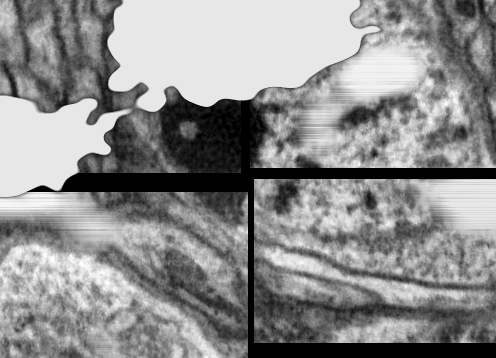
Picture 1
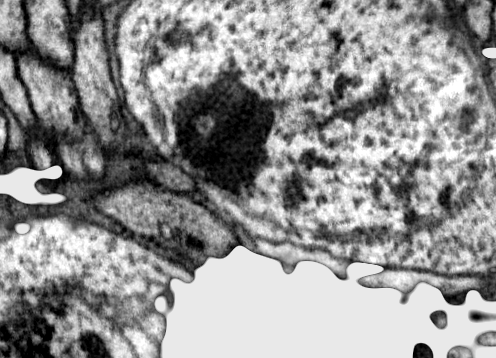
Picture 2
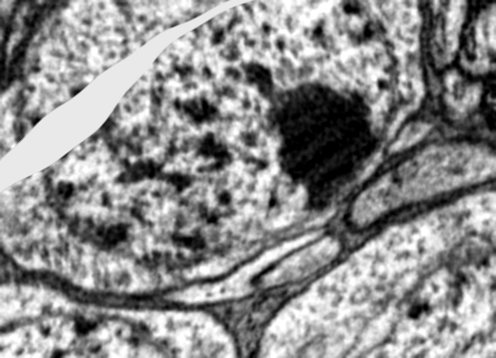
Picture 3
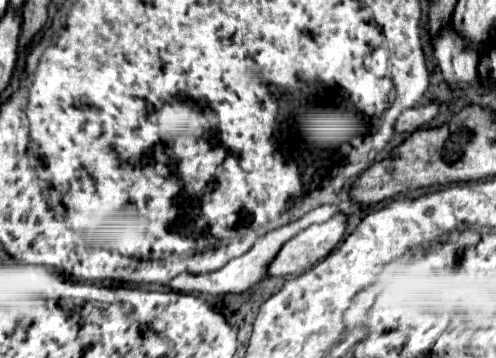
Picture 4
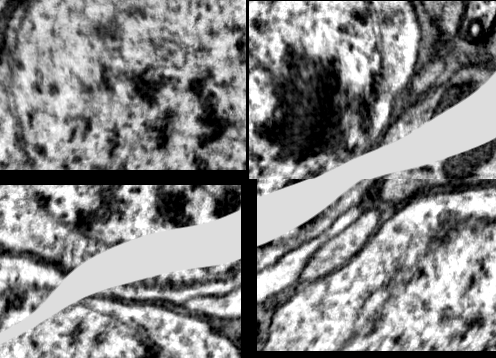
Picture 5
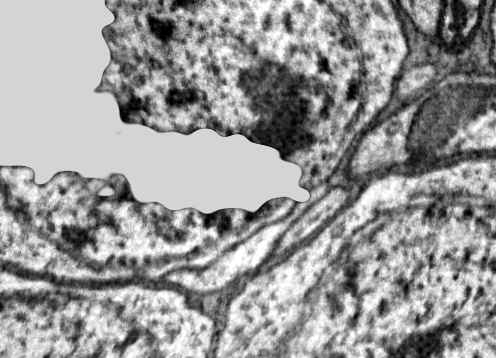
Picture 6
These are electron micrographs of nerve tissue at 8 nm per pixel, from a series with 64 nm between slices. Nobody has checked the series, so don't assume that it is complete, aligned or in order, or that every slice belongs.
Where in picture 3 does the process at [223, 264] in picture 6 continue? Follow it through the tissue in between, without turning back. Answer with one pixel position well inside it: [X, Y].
[242, 282]

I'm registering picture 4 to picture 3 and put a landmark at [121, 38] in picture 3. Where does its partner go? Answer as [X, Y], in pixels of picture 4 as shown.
[127, 45]

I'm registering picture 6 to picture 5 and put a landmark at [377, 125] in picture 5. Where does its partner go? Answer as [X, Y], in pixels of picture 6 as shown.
[352, 131]

